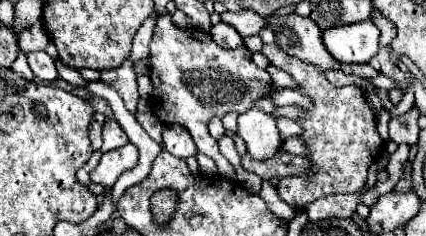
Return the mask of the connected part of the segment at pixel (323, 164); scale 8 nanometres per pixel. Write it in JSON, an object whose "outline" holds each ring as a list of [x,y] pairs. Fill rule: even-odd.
{"outline":[[[264,44],[262,54],[266,54],[276,68],[292,74],[302,84],[298,90],[302,94],[308,94],[314,100],[314,106],[306,110],[306,118],[298,122],[304,128],[302,138],[306,140],[310,150],[306,158],[312,162],[312,176],[280,178],[280,184],[276,186],[280,198],[292,208],[302,210],[306,204],[322,196],[348,194],[348,192],[362,190],[368,180],[370,164],[376,162],[376,156],[380,156],[384,148],[384,142],[376,132],[376,118],[372,110],[366,106],[364,94],[354,84],[344,88],[332,86],[326,80],[322,68],[306,64],[300,58],[288,56],[286,52],[278,50],[278,46]]]}

